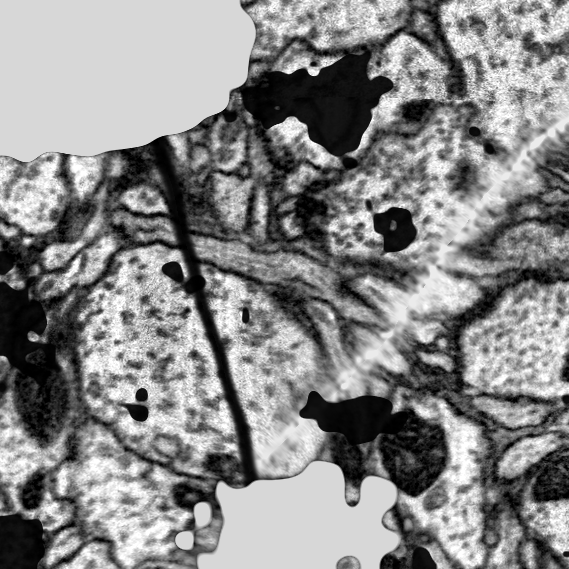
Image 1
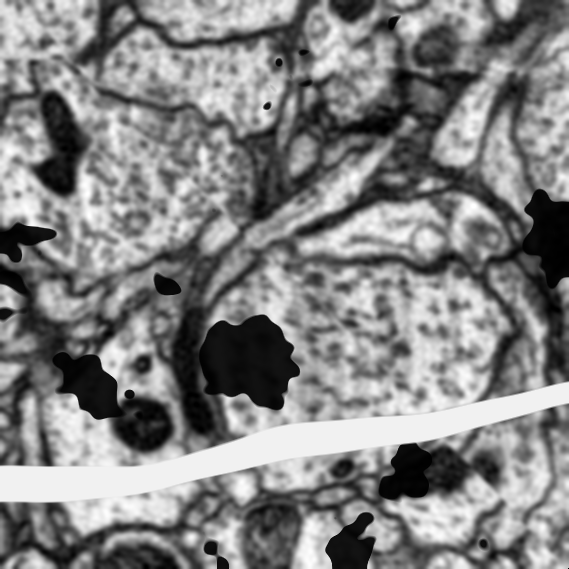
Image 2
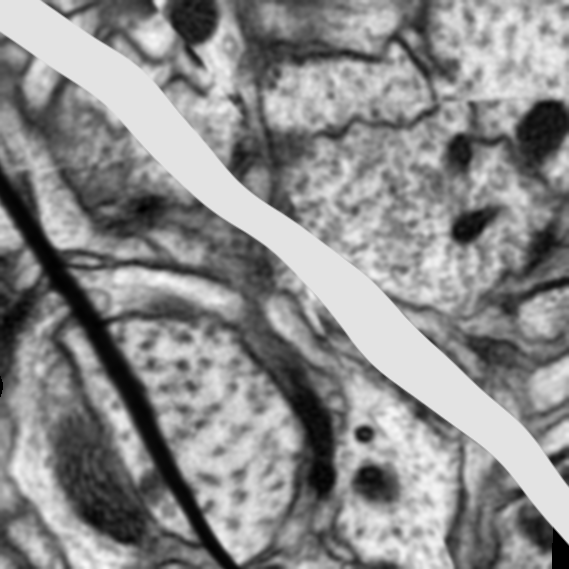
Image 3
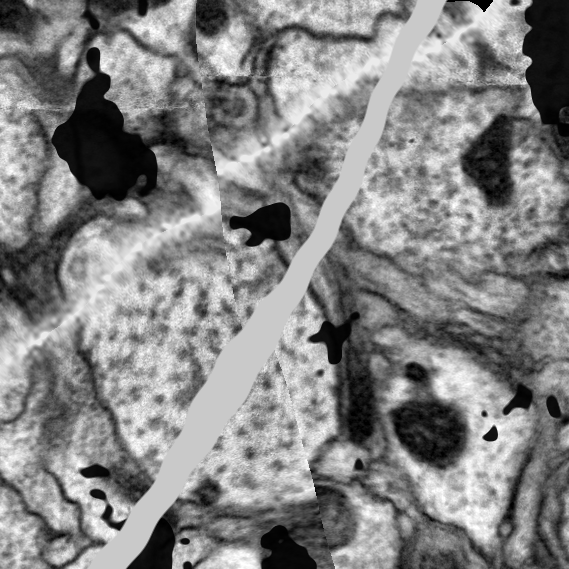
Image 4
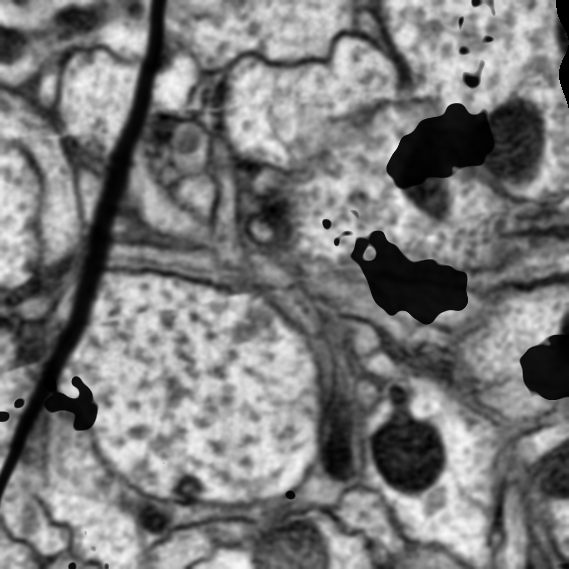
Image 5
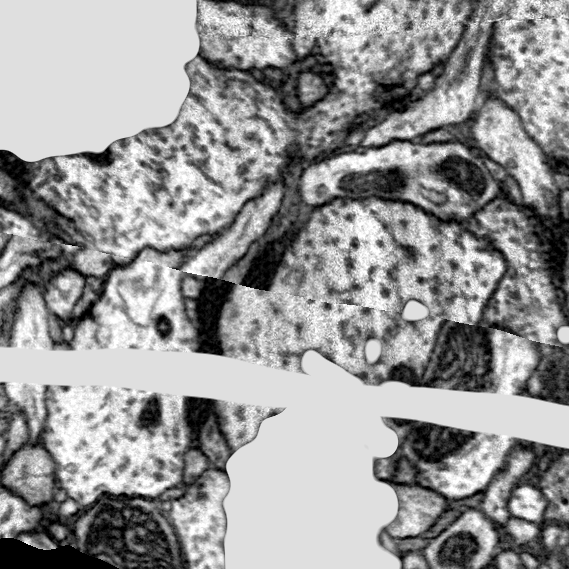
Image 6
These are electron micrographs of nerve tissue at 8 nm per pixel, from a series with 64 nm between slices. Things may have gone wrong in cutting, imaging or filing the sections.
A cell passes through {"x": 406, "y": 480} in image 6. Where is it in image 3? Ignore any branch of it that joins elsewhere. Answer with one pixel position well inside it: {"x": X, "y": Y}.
{"x": 160, "y": 553}

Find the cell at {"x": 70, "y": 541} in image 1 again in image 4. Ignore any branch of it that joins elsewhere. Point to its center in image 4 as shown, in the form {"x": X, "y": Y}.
{"x": 65, "y": 549}

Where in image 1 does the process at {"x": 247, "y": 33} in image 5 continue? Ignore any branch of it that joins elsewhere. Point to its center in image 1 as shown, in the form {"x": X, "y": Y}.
{"x": 340, "y": 3}

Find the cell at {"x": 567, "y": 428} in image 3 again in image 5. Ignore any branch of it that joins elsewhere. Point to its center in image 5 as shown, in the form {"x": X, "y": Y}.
{"x": 534, "y": 447}

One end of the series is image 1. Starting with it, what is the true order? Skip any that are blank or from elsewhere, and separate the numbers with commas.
1, 5, 4, 2, 3, 6

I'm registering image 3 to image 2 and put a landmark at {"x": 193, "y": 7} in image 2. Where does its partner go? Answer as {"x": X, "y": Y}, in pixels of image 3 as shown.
{"x": 351, "y": 19}

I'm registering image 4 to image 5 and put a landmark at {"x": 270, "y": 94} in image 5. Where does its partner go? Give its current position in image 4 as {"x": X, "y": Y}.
{"x": 312, "y": 68}

